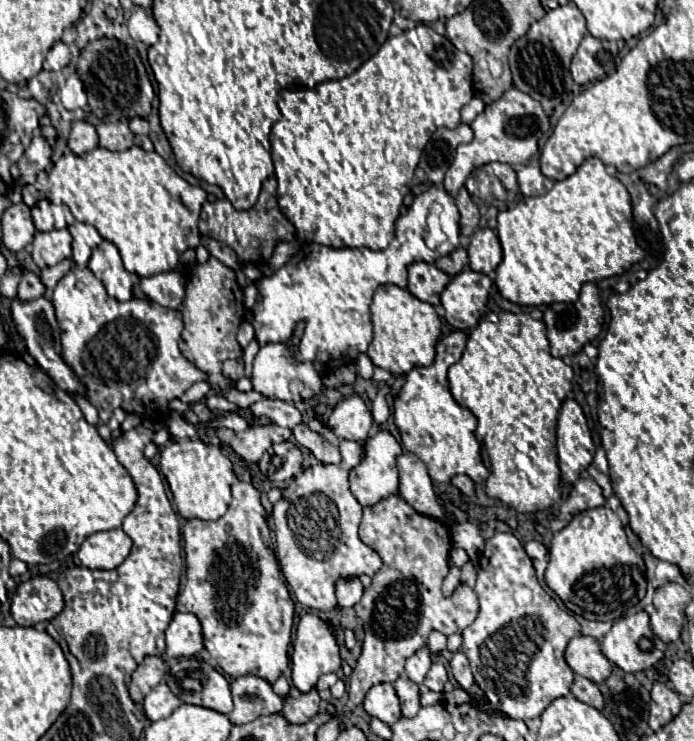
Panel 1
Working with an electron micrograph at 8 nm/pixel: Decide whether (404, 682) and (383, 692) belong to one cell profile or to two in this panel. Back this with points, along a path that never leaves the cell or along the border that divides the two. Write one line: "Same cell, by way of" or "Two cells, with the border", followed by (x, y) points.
Two cells, with the border (393, 684), (394, 689), (396, 690), (396, 695), (398, 695), (400, 700), (401, 716)

